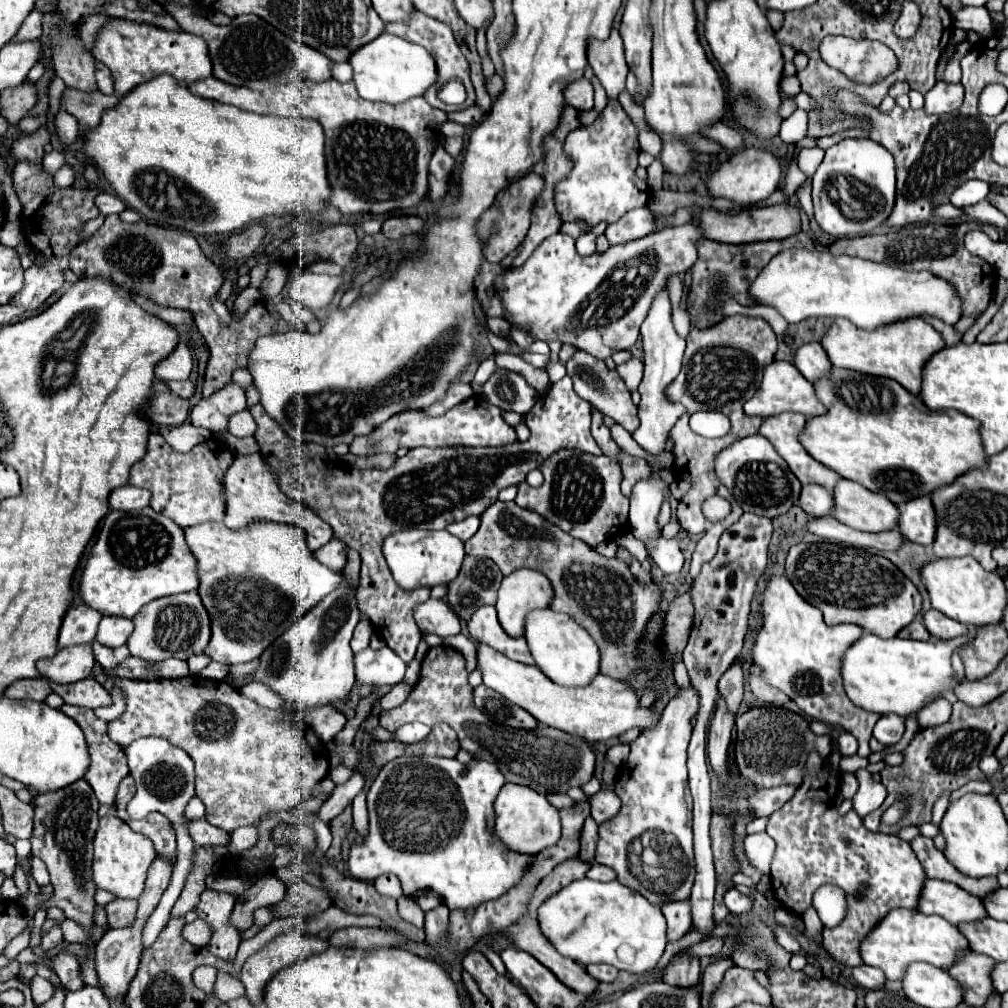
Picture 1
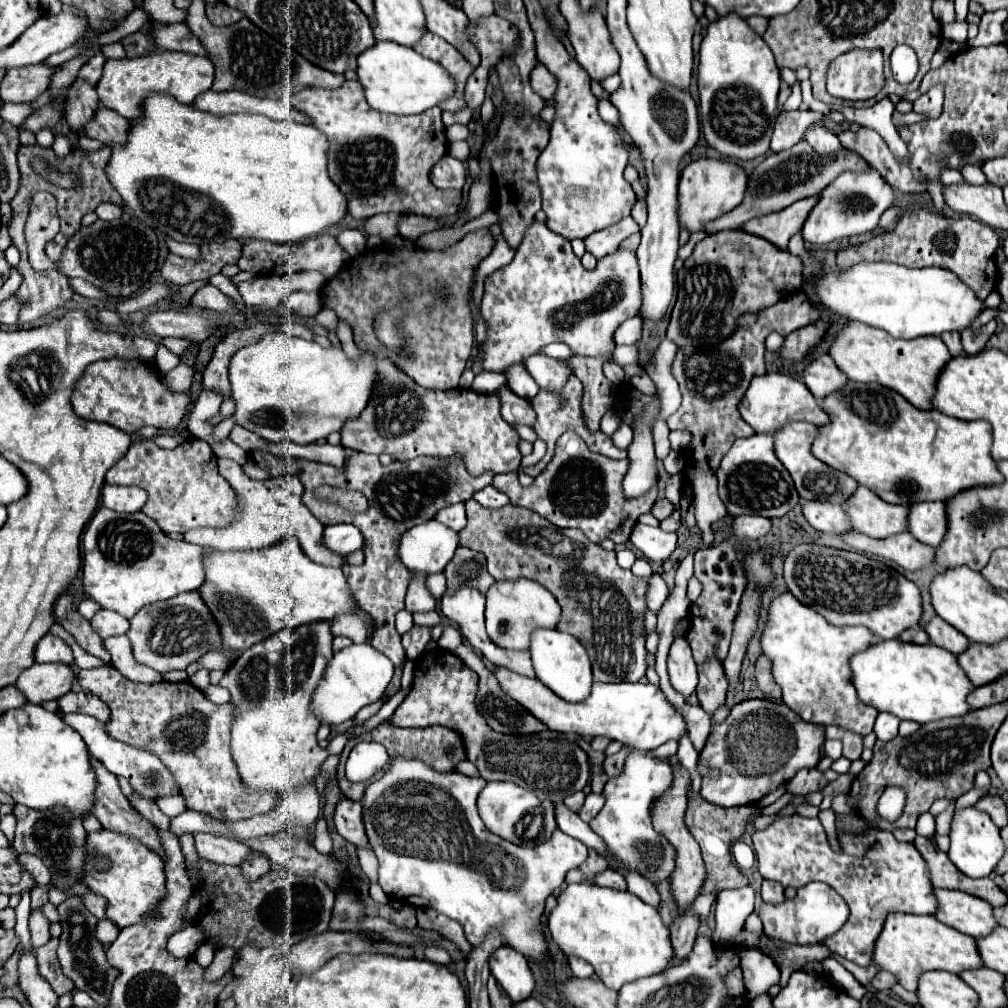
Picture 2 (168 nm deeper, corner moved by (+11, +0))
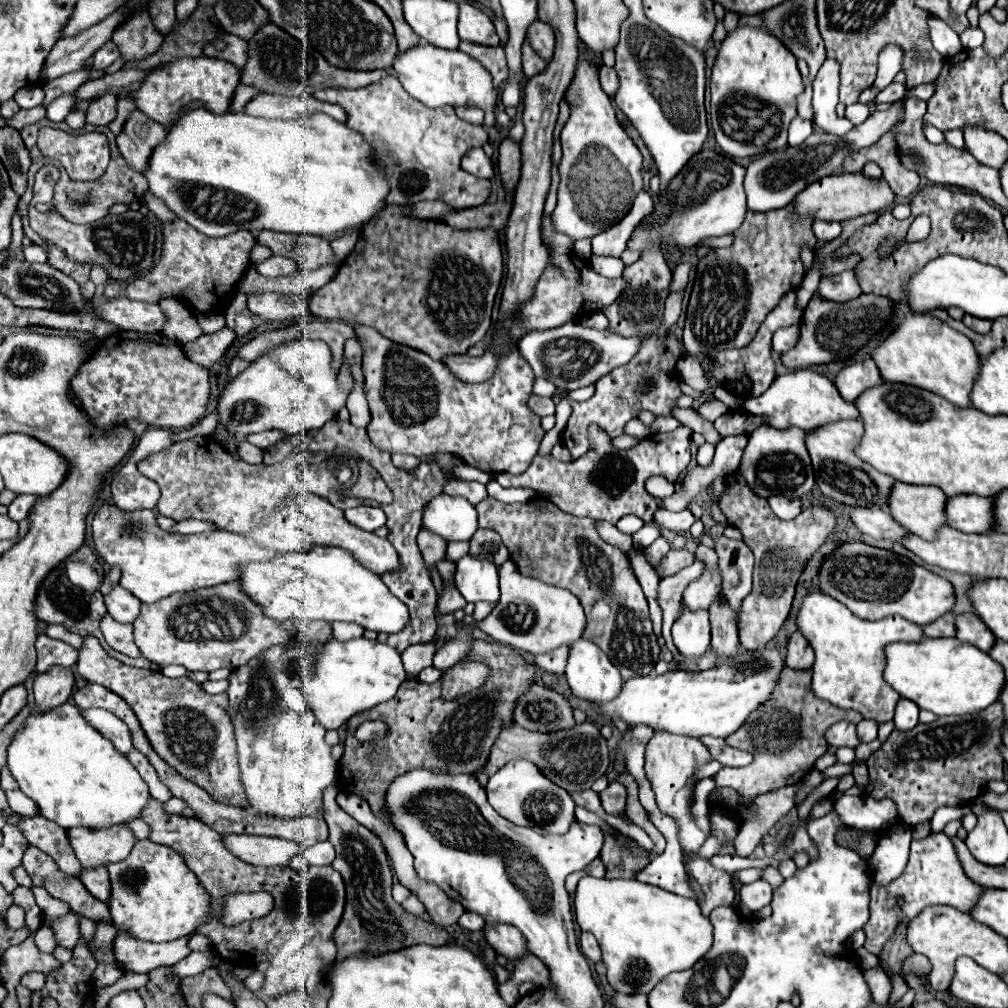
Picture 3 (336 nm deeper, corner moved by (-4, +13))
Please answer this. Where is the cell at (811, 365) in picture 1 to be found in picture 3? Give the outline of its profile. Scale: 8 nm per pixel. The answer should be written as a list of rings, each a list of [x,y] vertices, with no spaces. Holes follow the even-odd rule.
[[[870,357],[844,365],[834,377],[834,385],[846,401],[854,401],[862,391],[880,383],[878,367]]]

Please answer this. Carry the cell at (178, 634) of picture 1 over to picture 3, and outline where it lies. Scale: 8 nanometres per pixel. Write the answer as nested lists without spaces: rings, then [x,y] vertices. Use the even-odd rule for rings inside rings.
[[[238,581],[196,589],[192,593],[174,593],[164,601],[142,605],[142,611],[132,625],[136,645],[148,661],[160,667],[176,663],[184,665],[188,671],[208,673],[222,667],[236,669],[276,643],[288,643],[296,637],[304,643],[310,643],[312,639],[322,643],[332,635],[332,623],[326,621],[274,621],[266,617],[262,607],[242,593]]]

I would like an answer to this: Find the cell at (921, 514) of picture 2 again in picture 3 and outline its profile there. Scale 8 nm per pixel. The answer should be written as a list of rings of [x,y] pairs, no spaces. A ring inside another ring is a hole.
[[[952,495],[946,501],[946,521],[964,533],[988,533],[992,527],[992,499],[980,495]]]

